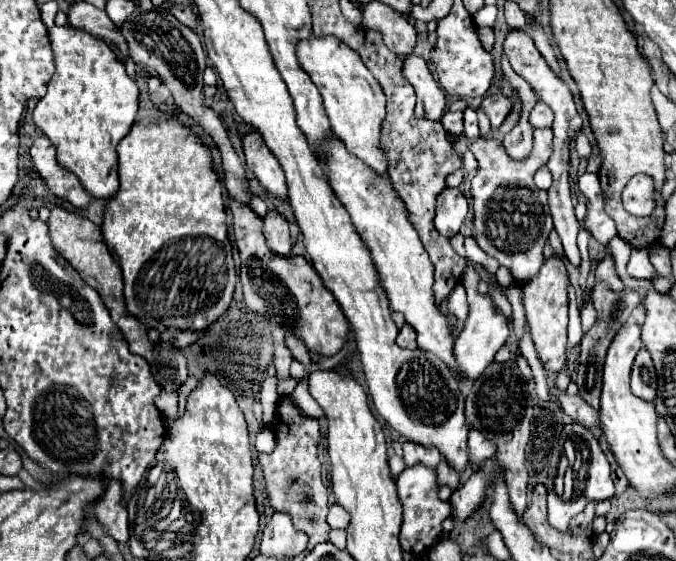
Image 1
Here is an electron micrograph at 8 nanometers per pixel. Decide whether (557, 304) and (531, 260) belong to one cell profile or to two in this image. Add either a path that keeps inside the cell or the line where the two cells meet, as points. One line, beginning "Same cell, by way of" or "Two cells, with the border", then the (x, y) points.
Two cells, with the border (521, 285), (536, 278), (546, 260)

